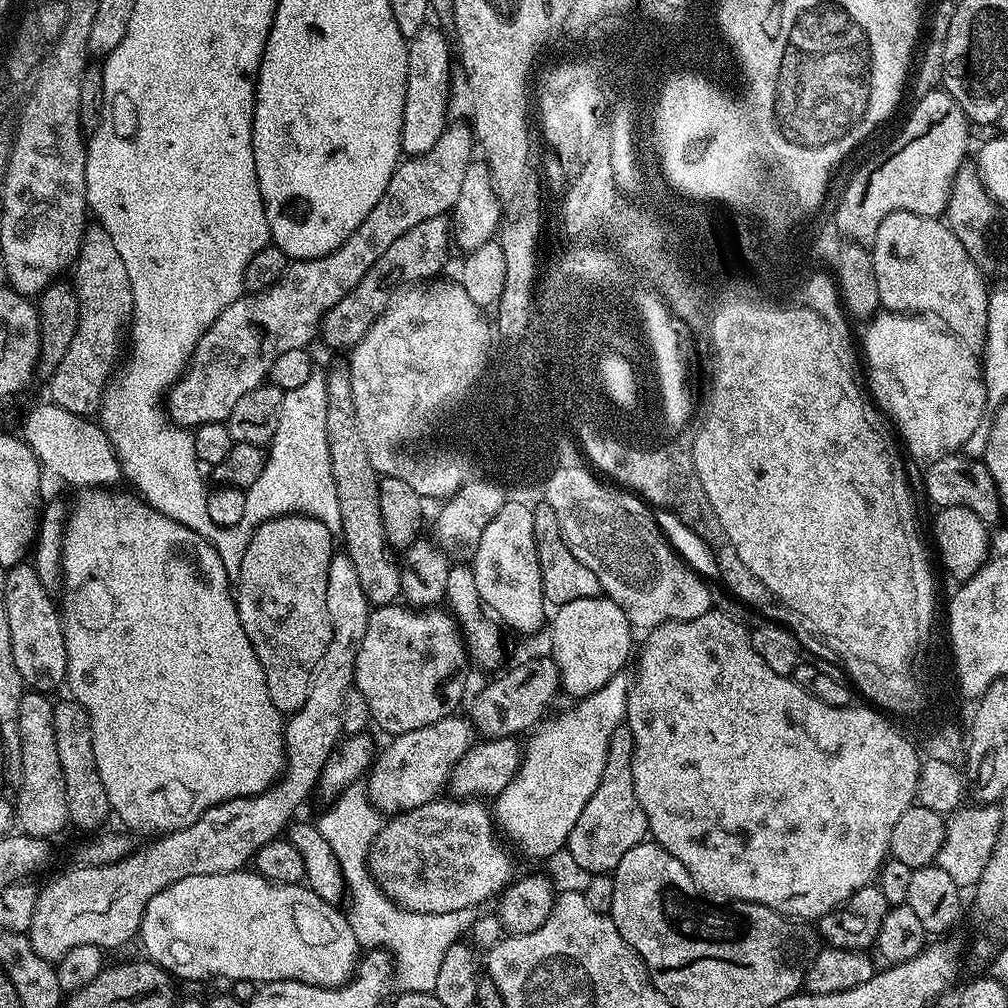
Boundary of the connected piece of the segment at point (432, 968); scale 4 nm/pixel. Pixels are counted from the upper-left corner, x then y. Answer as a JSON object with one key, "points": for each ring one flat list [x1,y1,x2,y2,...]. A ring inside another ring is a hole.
{"points":[[355,782,344,789,339,796,331,801,332,805,321,814,318,827,322,838,330,842,330,850,334,850,334,858,342,866,342,878,346,889,346,915,348,925,354,930,357,945,364,950,383,950,389,953,394,961,394,980,406,992,435,993,438,982,438,970,442,967,442,958,446,958,446,950,454,946,461,939,460,936,471,929,478,917,477,909,450,910,450,914,418,914,398,906,382,889,372,876,368,868,368,855,372,843,376,841,377,834,382,827,382,814,372,804,368,797,368,789,363,783]]}

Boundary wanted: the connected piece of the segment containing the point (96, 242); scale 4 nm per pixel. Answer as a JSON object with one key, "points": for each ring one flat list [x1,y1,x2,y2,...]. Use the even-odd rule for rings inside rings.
{"points":[[99,226,89,227,84,233,84,240,80,244,80,254,75,257,76,280,74,279,74,291,78,298,78,330,74,330,74,338,68,347,68,353,60,360,55,361,52,372,52,396,51,403,62,406,79,416,88,416,100,404,100,395,104,392,104,383,120,356,120,335,125,335,126,325,130,320,132,311,132,291,130,290,130,278,126,274,126,266,114,250,114,242,110,234]]}

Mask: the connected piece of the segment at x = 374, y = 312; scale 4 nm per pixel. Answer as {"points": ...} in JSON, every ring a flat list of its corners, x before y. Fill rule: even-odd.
{"points":[[447,215,426,218,426,222,418,222,414,230,406,230,402,238,390,242,386,246,386,254,366,270,362,282,337,302,320,324,319,339,325,340,332,348,355,348,361,338,374,326,374,322,385,312,394,299,394,293,405,286,415,285,417,282,427,281,435,277,444,268,448,260,448,248,452,244,452,229],[393,291,393,292,392,292]]}

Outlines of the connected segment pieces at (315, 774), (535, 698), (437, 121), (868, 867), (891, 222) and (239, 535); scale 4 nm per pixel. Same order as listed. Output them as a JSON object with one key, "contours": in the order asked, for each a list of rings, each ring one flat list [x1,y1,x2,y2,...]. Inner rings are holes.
{"contours":[[[344,550,333,555,330,570,326,574,326,610,330,610,332,619,330,646,326,646,326,654,314,670,312,689,308,691,306,702,297,712,287,717,284,726,284,770,280,779,271,788,259,792,256,796,239,796,213,808,207,808,198,818,198,822,194,822,189,828,163,833,159,838,153,839,156,840,153,844,140,849,137,847,112,864,77,866,78,868,72,868,69,872,54,877,39,891,34,906,34,918,30,918,30,926,26,933,38,958,59,962,66,953,74,950,74,946,98,946,105,950,122,947,131,936,133,939,139,933,140,919,154,894,166,890,182,878,241,871,247,865,244,863,247,860,249,863,259,848,266,846,266,842,277,839,293,823,292,815,303,806,304,799,312,792,312,787,313,790,317,787,330,754,342,739,342,702,346,702,346,694,354,686,358,650,362,646,368,625,370,605,364,599,362,582,358,582,358,570,352,557]],[[544,654,544,656,534,657,533,660,524,660,521,664,514,665,509,672,502,673,497,680,492,681,473,698,472,705,466,709,466,715,471,720,472,727,476,729,481,737,519,737,521,735,520,732,525,731,524,733,527,733,549,715,548,707,555,702,556,695,561,695,561,692,560,671,556,661,552,659,551,655]],[[425,26,417,36,408,40,408,69,406,70,406,102,402,110,400,151,405,157,421,156,442,138,450,123,448,91,452,88,454,52,450,40,433,26]],[[713,610,698,618,671,620,651,629,640,652,640,669,635,669,632,688,628,691,626,726,636,743,634,794,642,802,648,819,651,839,667,852,674,854,694,878,697,889,705,893,717,892,717,897,729,901,745,900,764,904,770,910,789,918,819,921,830,910,837,908,850,894,862,890,877,879,880,865,889,855,890,830,907,808,916,800,916,787,920,777,921,753,875,707,856,708,843,704,830,704,813,696,811,691,792,676,783,676,774,670,754,650,749,629,743,628,732,616]],[[895,212,878,226,870,251,880,302,887,311,937,316,962,343,973,350,983,349,990,288,984,285,985,273,966,254,966,246,958,242,947,223,931,216]],[[314,368,306,383,284,394,281,417,278,418,278,429,275,430,274,438,268,445,263,472,258,476,257,481,245,489,246,503,244,515,240,522,230,528,224,528,216,525,211,516,208,517,208,532,212,532,212,536,209,536,207,540,215,546,217,554,222,558,229,579,234,580,239,576,242,557,249,546,250,538,253,537,262,522,270,521,275,517,303,514,318,518,334,534,343,531,341,506,338,501,337,487,334,483,333,467,330,465,329,438,326,434,327,409,327,375,320,371,320,368]]]}

